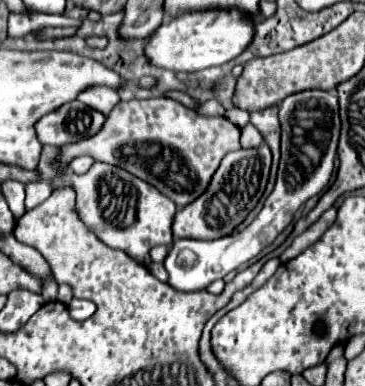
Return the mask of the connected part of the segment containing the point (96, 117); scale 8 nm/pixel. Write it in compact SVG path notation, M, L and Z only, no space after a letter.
M74 100L42 116L34 124L34 128L42 144L62 148L64 144L74 144L86 140L88 136L94 136L102 128L102 124L104 116L100 112Z

